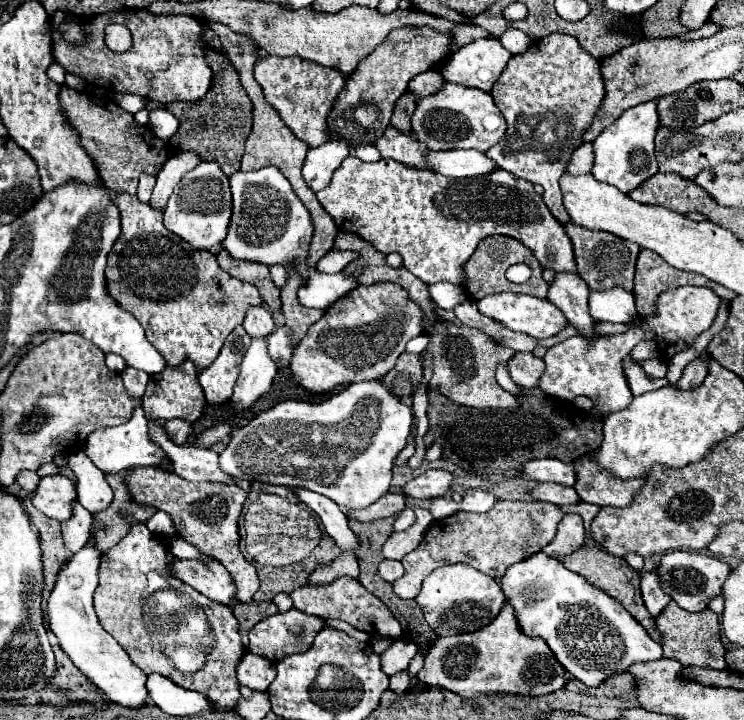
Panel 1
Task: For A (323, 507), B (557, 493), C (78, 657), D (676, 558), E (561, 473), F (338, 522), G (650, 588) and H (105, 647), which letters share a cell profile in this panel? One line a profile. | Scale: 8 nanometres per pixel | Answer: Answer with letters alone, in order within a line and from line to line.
A F
B
C H
D
E
G

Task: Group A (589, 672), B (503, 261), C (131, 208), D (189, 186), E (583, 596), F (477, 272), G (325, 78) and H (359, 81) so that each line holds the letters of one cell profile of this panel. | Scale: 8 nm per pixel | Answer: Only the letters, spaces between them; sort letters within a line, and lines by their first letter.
A E
B F
C
D
G
H

